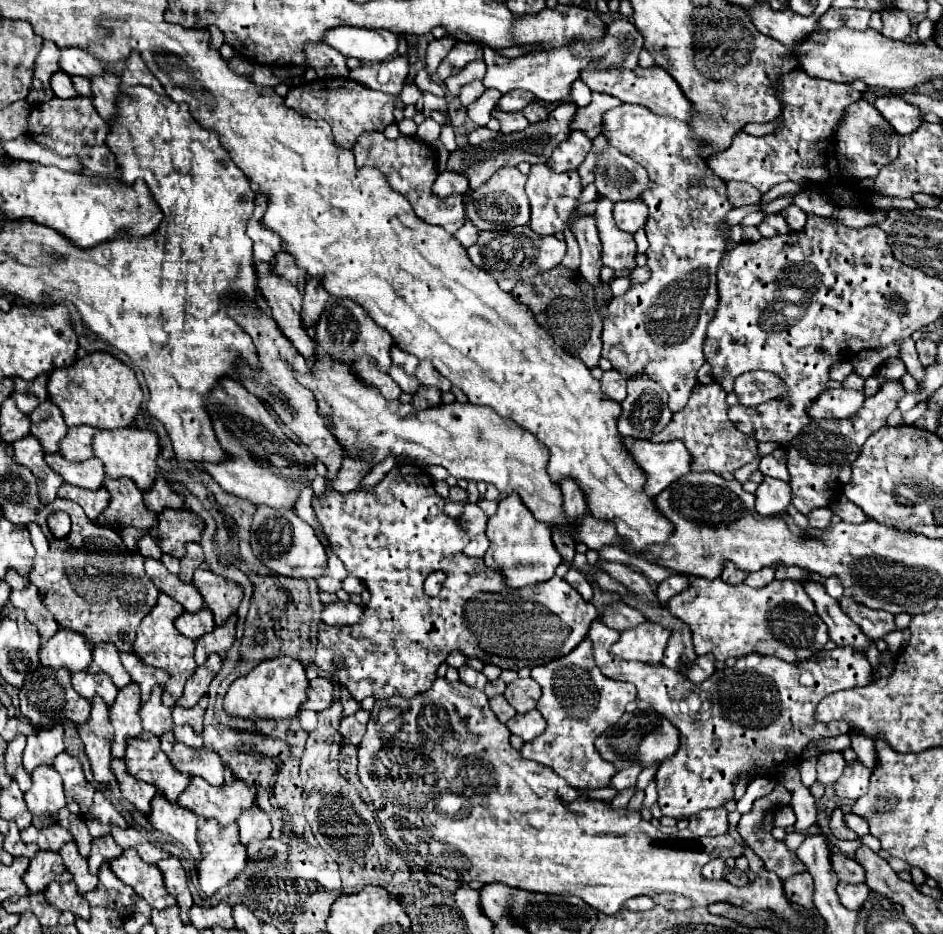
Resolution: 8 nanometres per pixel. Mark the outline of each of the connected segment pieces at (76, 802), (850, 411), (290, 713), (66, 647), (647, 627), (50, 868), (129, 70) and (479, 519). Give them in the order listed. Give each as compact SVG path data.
M59 753L53 767L63 779L69 811L83 817L93 803L95 787L85 779L81 763L75 757L71 757L69 753Z
M855 371L849 375L839 389L826 389L821 393L813 405L809 407L811 419L847 419L859 411L859 407L865 401L863 395L865 379L859 377Z
M277 657L271 661L259 663L251 673L235 679L235 683L229 687L227 697L225 697L225 711L229 715L237 715L237 717L245 717L245 719L295 717L301 703L307 701L307 689L309 689L309 681L305 677L305 667L295 659Z
M61 627L49 641L41 645L39 659L45 667L65 667L75 673L87 669L87 665L91 663L91 647L79 633Z
M645 621L639 627L621 631L619 643L611 647L611 653L623 659L637 659L651 665L659 665L667 647L671 631L659 623Z
M37 851L23 875L23 883L31 893L41 893L51 881L71 881L71 873L55 851Z
M137 51L131 55L131 59L127 59L127 63L121 71L121 87L129 87L129 85L145 85L145 87L151 87L153 91L157 91L159 95L165 93L161 83L155 79L155 75L151 75L151 71L147 69L147 65L143 63L143 59Z
M465 503L463 513L457 519L459 519L459 523L463 523L463 529L467 529L467 533L471 537L481 535L485 531L485 525L487 525L485 513L477 505L471 505L471 503Z

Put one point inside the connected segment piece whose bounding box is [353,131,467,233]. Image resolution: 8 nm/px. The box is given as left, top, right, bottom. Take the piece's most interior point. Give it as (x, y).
(410, 165)

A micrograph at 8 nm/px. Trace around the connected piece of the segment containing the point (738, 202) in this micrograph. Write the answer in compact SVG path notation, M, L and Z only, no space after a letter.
M731 181L725 183L727 185L727 197L731 199L733 207L743 207L743 205L755 205L761 201L761 193L751 187L749 183L739 183L739 181Z

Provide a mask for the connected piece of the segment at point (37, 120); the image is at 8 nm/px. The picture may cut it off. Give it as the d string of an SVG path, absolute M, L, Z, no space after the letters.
M77 95L77 99L53 97L47 103L39 103L39 107L31 109L29 127L27 127L27 137L31 141L53 149L61 157L77 155L81 159L83 167L91 175L101 175L101 177L109 177L109 175L117 173L115 155L105 145L107 133L109 133L109 125L97 115L91 99L83 97L83 95Z

